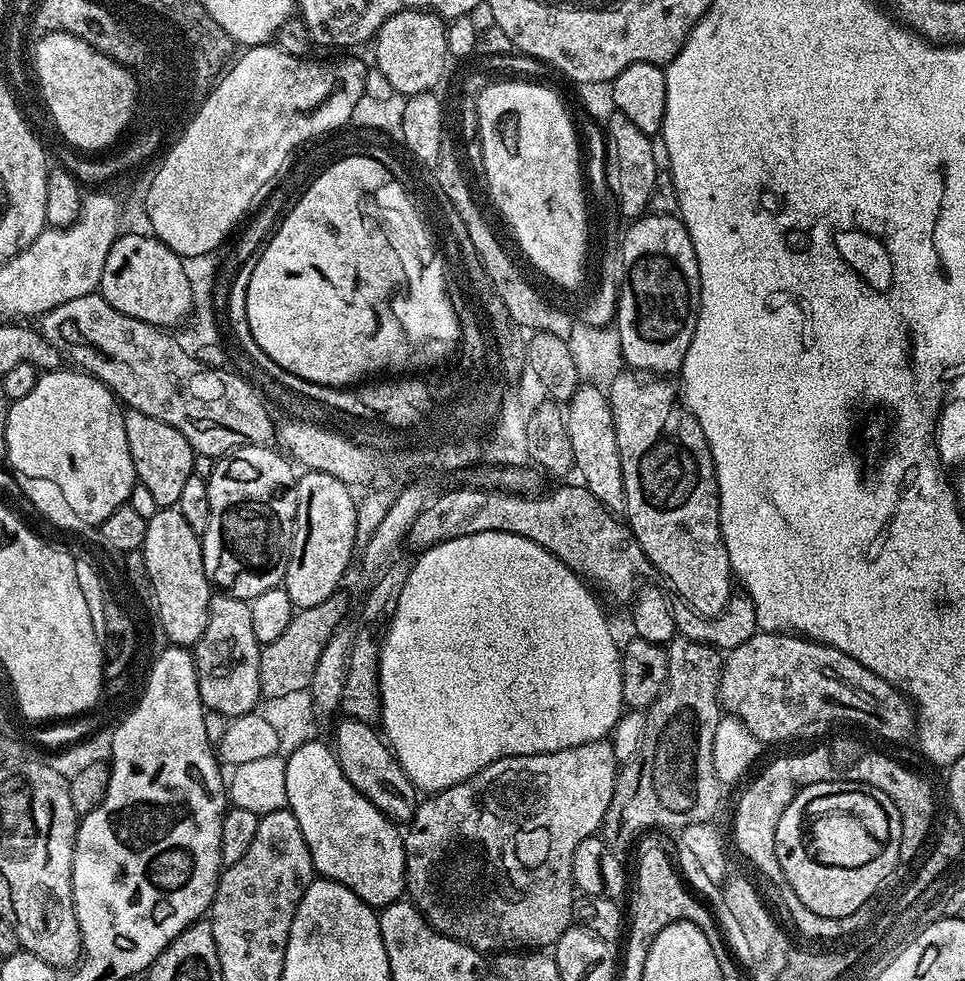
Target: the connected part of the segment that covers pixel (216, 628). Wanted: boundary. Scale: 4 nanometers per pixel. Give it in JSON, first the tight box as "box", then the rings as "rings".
{"box":[194,594,262,718],"rings":[[[227,594],[213,595],[208,607],[208,621],[202,638],[194,646],[196,681],[200,703],[209,713],[217,712],[225,718],[255,713],[262,697],[260,695],[260,649],[262,645],[254,638],[254,622],[250,622],[250,603]]]}

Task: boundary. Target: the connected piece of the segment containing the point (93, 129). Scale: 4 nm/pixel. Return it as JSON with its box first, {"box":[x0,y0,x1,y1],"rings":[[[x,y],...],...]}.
{"box":[34,32,132,149],"rings":[[[50,32],[41,35],[38,40],[34,76],[36,80],[40,79],[38,92],[40,90],[48,103],[48,112],[57,130],[73,144],[73,149],[111,149],[108,140],[116,136],[128,118],[132,104],[132,81],[108,60],[88,52],[84,44],[68,39],[66,32]]]}

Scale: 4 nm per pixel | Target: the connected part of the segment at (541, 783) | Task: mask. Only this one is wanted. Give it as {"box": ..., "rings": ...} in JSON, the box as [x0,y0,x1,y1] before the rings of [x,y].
{"box":[404,739,618,954],"rings":[[[607,739],[586,742],[582,746],[574,746],[557,752],[533,752],[531,754],[513,754],[490,762],[478,774],[470,779],[445,788],[443,792],[429,795],[428,800],[421,799],[416,805],[410,823],[404,836],[404,866],[406,869],[406,884],[416,892],[425,892],[432,900],[445,904],[445,912],[428,912],[426,919],[432,927],[443,936],[452,936],[464,944],[471,944],[481,952],[488,954],[493,950],[544,950],[547,946],[555,945],[558,937],[573,923],[572,903],[574,899],[574,885],[572,882],[572,855],[578,850],[578,842],[588,836],[595,836],[601,831],[604,815],[614,794],[614,786],[618,775],[618,761],[611,743]]]}

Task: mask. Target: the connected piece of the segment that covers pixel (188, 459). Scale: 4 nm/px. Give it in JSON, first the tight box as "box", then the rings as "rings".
{"box":[124,410,194,508],"rings":[[[131,410],[124,412],[124,429],[139,487],[141,489],[144,487],[148,491],[149,498],[156,506],[160,508],[175,506],[186,486],[186,478],[194,474],[192,471],[194,453],[190,442],[174,426],[158,422],[158,418],[150,418],[150,414]]]}

